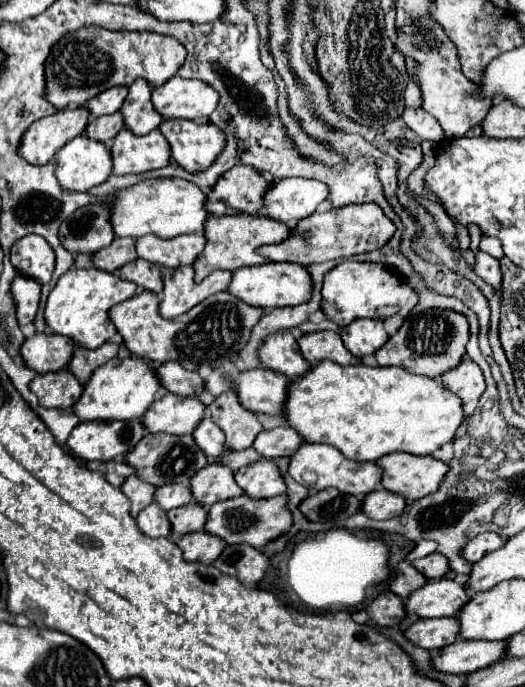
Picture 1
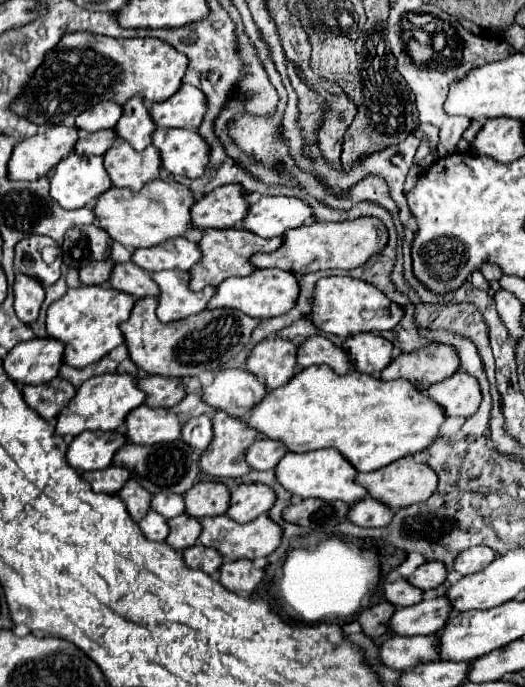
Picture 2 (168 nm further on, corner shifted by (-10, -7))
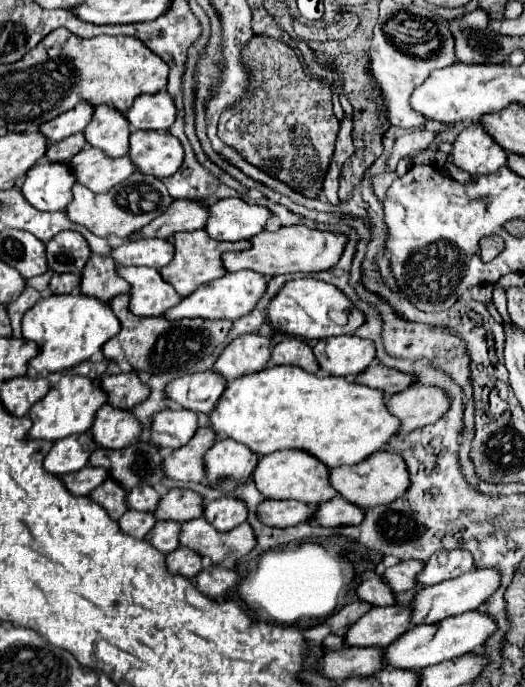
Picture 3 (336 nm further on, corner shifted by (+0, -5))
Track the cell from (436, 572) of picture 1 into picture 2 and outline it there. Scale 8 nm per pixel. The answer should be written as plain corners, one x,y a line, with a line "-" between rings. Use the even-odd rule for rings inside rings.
425,562
407,580
421,590
433,590
447,580
447,568
439,562

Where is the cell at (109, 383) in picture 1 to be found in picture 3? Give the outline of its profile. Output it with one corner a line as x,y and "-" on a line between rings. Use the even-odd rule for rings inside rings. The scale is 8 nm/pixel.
63,374
55,384
51,384
45,400
39,400
29,410
29,418
33,426
27,432
29,440
49,440
57,442
71,434
83,434
89,430
95,412
107,404
107,394
95,380
77,376
77,374

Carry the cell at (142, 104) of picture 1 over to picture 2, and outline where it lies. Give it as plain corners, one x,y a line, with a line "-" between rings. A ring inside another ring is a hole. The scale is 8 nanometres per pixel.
135,96
125,102
123,116
117,122
117,134
127,140
135,150
143,150
151,144
151,136
155,132
155,122
151,122
149,108
141,96

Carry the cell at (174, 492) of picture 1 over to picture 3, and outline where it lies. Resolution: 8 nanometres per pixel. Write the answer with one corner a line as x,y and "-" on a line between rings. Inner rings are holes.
137,486
133,490
127,492
127,508
133,508
133,510
141,510
141,512
153,512
157,508
157,502
159,502
159,494
151,488
151,486

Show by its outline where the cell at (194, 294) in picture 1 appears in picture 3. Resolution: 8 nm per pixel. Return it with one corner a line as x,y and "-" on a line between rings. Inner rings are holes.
117,266
117,274
131,284
129,290
129,310
137,316
161,316
165,310
173,308
181,296
167,284
159,270

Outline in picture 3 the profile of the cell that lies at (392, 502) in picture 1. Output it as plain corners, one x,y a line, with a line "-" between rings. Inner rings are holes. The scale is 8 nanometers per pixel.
335,496
329,502
323,502
317,506
315,514
311,516
311,522
317,526
347,526
347,524
361,524
365,518
363,510
357,506
351,506
341,496

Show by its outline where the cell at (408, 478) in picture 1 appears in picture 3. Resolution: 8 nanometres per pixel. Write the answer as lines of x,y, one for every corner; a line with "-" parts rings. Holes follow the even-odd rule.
377,452
373,458
365,458
365,462
359,462
357,466
337,466
337,470
329,470
329,484
341,494
341,498
365,510
401,498
409,488
409,472
399,454

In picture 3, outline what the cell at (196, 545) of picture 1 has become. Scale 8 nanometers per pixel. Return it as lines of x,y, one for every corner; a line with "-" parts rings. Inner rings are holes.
177,548
171,554
165,556
167,570
171,574
179,574
185,578
195,578
201,570
201,556
197,556
193,550
187,548

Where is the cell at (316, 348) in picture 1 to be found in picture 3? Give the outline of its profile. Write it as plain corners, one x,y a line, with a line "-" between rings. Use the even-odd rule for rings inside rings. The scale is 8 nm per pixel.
287,336
279,344
275,344
275,348
271,350
269,364
291,364
291,366
303,368
305,372
319,370
319,364
313,356
311,346
295,336

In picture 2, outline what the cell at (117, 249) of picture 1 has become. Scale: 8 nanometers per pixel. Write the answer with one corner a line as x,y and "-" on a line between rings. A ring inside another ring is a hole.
107,258
107,260
101,260
101,262
91,262
91,264
87,264
85,268
79,270
79,276
81,276
81,282
83,282
83,284
107,286
113,268
115,268
115,262
111,262
111,260

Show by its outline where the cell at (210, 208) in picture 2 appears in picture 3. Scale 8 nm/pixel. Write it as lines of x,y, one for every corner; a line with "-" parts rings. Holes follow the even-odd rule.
175,200
161,218
149,222
141,234
135,234
137,238
163,238
169,240
177,232
193,232
205,226
205,218
209,216
207,208
199,206
197,202
183,202

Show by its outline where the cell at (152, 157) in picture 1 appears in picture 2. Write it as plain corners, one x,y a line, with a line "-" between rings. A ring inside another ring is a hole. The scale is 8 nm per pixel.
121,142
109,148
103,160
111,182
117,188
139,190
143,184
159,178
161,174
159,152
155,152
155,146
147,146
143,152
135,152
135,148

